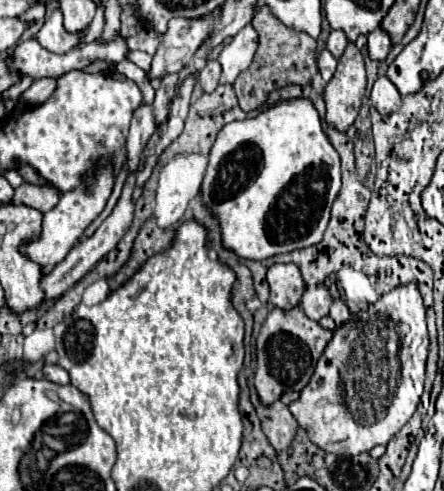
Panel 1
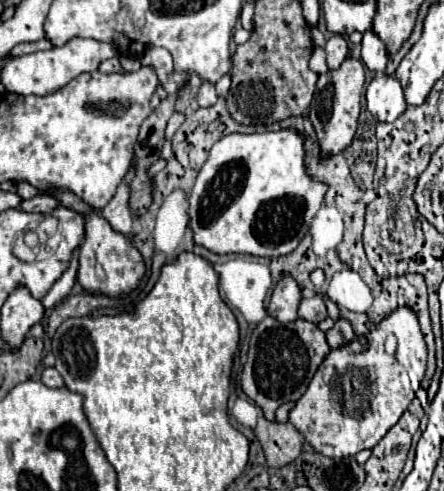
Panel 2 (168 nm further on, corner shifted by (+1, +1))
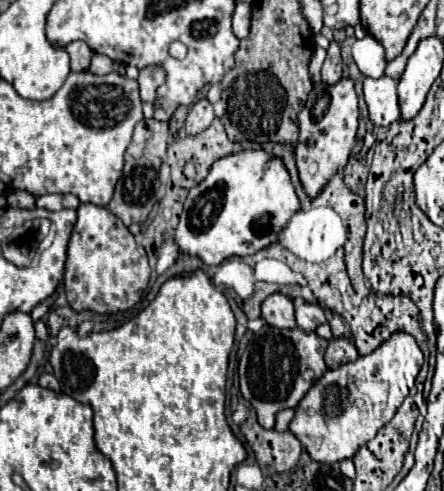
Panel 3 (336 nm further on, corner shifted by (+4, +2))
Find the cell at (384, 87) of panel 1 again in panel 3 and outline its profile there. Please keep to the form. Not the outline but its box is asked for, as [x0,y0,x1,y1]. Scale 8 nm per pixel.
[364,76,400,126]

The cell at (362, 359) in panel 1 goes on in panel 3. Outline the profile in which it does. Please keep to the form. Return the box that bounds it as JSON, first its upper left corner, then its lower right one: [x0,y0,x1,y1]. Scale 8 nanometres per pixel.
[290,330,424,464]

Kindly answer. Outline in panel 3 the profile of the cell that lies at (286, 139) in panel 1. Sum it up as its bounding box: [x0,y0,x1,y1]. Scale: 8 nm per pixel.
[176,148,300,264]

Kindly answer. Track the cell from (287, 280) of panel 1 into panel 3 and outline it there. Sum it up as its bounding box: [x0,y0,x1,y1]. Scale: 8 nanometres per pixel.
[262,292,296,328]

